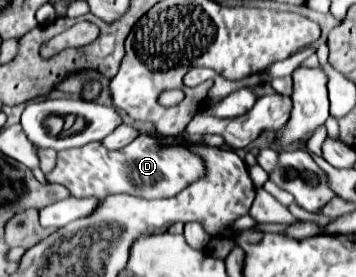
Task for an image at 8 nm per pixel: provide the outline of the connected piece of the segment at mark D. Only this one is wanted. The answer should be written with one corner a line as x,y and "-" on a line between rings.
141,135
123,149
109,151
101,143
87,143
77,149
59,151
55,169
47,175
49,183
65,185
75,197
107,197
113,193
131,193
145,199
173,197
181,189
207,173
201,155
185,145
161,145
151,135

